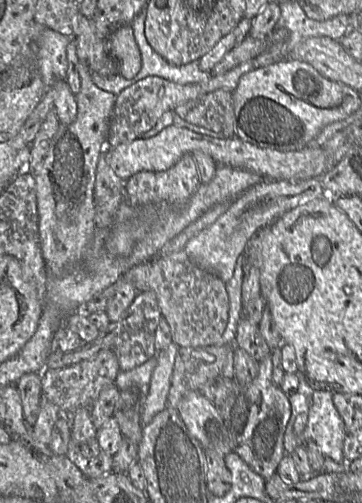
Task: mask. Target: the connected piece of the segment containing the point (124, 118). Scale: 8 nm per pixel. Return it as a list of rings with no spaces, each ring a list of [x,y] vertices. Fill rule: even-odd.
[[[249,61],[225,74],[211,75],[207,82],[200,84],[176,84],[155,76],[138,81],[117,95],[110,117],[106,147],[112,149],[121,144],[141,139],[140,136],[151,130],[165,113],[172,112],[176,107],[206,93],[215,90],[227,90],[232,93],[237,88],[240,78],[253,70],[255,70],[254,64]]]

